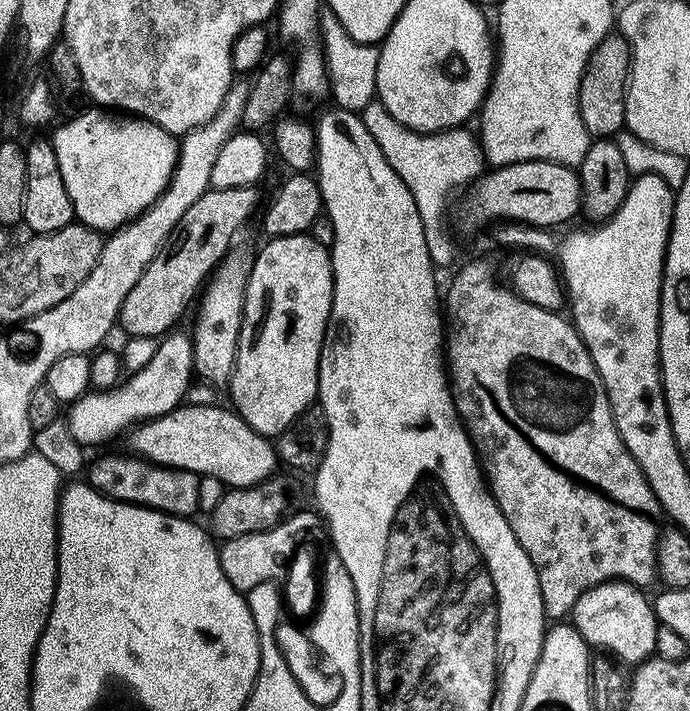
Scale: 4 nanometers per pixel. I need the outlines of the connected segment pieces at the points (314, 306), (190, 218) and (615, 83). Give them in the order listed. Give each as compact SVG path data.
M311 234L299 236L278 236L267 241L268 245L255 253L252 262L252 273L248 275L248 285L244 291L244 312L242 326L238 334L236 347L236 365L232 371L231 381L226 389L232 395L231 407L237 416L241 416L258 434L269 438L282 435L298 417L317 399L320 390L320 351L324 345L324 333L328 330L328 319L332 313L332 253L325 245L320 244Z
M253 186L209 187L202 198L198 198L198 202L194 202L190 210L182 214L182 218L178 218L178 226L174 226L158 254L149 262L146 270L142 270L142 278L138 278L130 294L126 294L118 324L128 331L129 337L160 338L179 325L176 323L183 318L184 311L193 307L206 281L233 247L232 239L236 231L251 218L260 200L256 191Z
M610 34L590 54L586 70L580 79L578 90L578 110L582 126L586 126L589 137L612 138L625 131L626 98L628 79L632 76L632 51L624 37Z

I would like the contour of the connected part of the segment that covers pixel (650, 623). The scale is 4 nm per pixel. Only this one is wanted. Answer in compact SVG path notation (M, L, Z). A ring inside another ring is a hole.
M608 580L586 590L586 594L578 598L570 613L570 623L593 649L603 650L628 666L643 664L656 651L658 627L653 601L644 596L647 595L635 584Z

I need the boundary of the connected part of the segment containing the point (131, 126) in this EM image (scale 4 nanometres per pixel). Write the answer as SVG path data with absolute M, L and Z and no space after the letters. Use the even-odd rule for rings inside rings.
M112 110L96 111L100 112L84 112L66 121L56 133L51 133L50 139L54 154L58 154L58 170L62 170L62 182L66 182L66 194L70 194L75 219L96 232L111 234L117 228L124 227L129 220L141 216L164 195L176 173L180 145L177 137L154 122L131 114L117 114Z

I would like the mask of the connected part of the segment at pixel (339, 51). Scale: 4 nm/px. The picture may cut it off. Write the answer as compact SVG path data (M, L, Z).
M327 4L321 5L319 12L319 32L324 61L327 62L329 93L333 103L347 112L360 114L365 107L375 101L377 88L379 49L373 44L359 43L351 38Z

